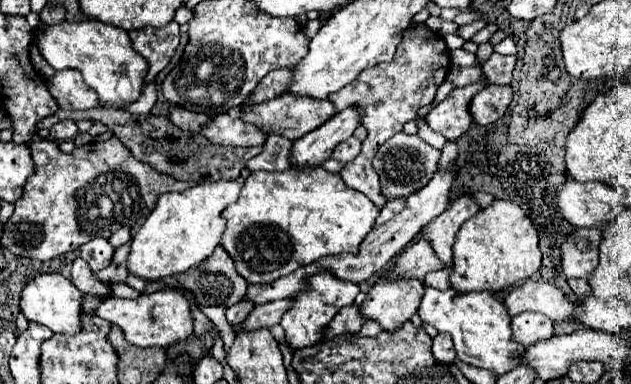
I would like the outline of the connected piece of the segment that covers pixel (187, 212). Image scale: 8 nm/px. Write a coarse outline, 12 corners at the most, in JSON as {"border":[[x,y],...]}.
{"border":[[244,178],[162,194],[128,270],[148,282],[198,266]]}

